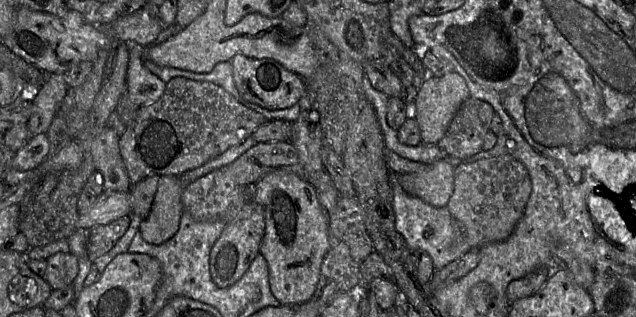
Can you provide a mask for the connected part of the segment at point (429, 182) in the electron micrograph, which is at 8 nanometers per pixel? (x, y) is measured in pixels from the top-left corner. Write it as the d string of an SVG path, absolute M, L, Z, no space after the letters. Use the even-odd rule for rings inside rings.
M445 160L424 165L422 170L398 175L398 182L407 194L434 207L446 207L454 189L454 167Z

